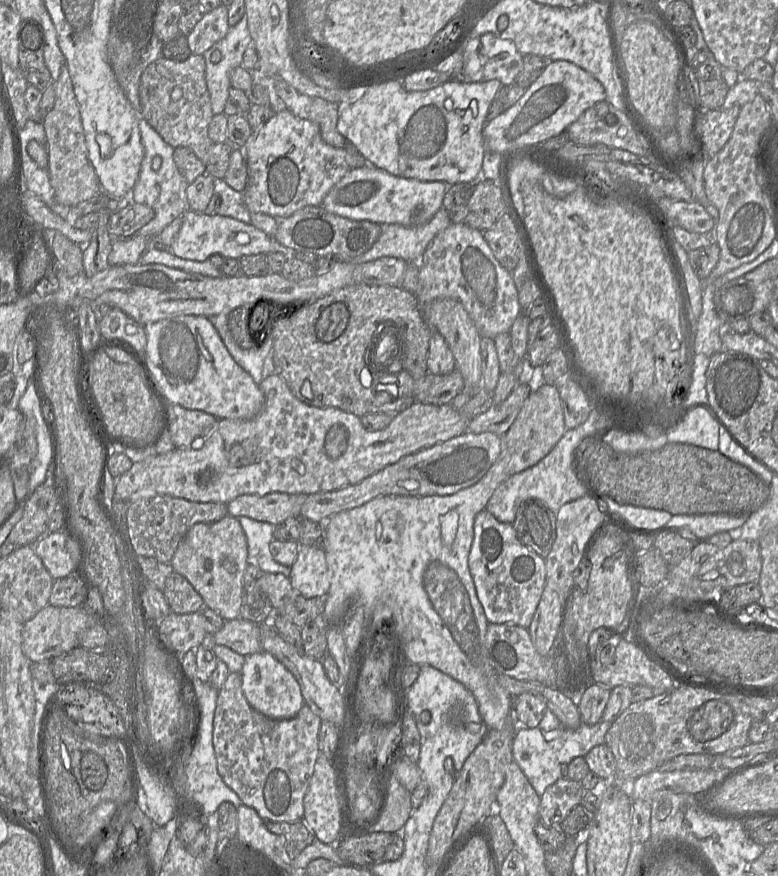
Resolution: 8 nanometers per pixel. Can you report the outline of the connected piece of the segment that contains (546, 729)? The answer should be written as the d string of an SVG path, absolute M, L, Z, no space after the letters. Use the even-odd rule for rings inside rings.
M546 709L539 725L535 728L519 726L512 744L513 759L539 796L547 787L562 778L561 765L569 764L576 757L584 757L592 748L605 743L605 736L613 722L601 720L595 725L582 723L573 730L564 727L556 715Z

